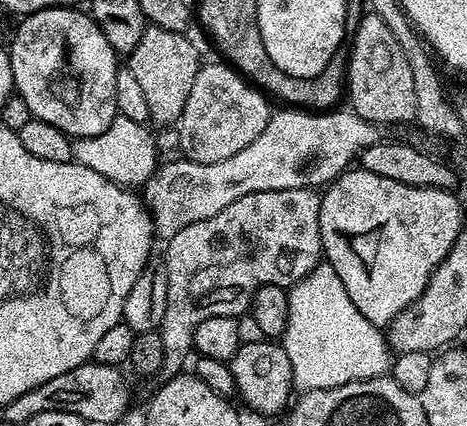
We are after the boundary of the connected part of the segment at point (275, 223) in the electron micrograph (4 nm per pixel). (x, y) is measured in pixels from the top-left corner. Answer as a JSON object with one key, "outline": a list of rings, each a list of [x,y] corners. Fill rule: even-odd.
{"outline":[[[313,188],[251,192],[223,208],[218,215],[199,220],[167,239],[163,259],[167,272],[167,312],[163,312],[159,331],[165,353],[165,378],[176,378],[182,373],[184,366],[181,365],[193,350],[195,328],[199,328],[203,320],[211,320],[211,316],[237,318],[248,311],[259,287],[267,284],[292,287],[319,265],[323,258],[319,232],[320,203],[321,194]]]}

